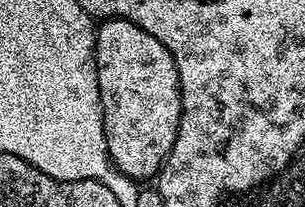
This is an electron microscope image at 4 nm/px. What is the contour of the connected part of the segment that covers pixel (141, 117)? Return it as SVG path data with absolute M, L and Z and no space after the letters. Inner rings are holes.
M109 18L95 32L95 67L111 165L126 178L154 179L171 154L183 111L173 56L137 24Z

